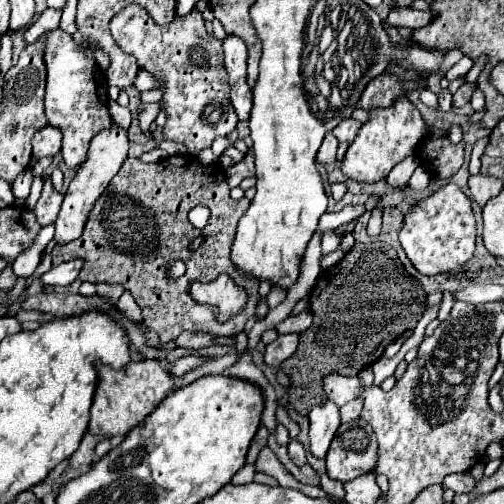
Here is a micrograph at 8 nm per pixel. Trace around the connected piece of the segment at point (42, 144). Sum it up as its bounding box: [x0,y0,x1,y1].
[33,127,61,159]

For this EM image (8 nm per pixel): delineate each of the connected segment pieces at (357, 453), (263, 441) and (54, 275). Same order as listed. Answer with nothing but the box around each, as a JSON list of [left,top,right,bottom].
[[325,419,377,483],[247,425,269,463],[41,259,83,285]]

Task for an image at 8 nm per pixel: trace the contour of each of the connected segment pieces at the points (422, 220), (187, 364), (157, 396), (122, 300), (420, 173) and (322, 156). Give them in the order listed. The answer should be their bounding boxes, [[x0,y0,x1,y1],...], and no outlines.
[[399,183,475,275],[167,355,207,377],[89,361,173,435],[117,291,143,322],[409,167,431,191],[317,133,339,165]]

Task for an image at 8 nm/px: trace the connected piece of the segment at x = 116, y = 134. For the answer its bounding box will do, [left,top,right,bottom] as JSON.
[55,125,129,245]

